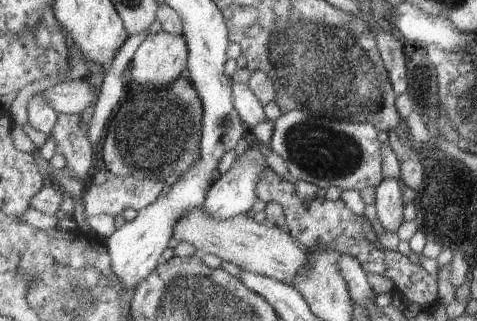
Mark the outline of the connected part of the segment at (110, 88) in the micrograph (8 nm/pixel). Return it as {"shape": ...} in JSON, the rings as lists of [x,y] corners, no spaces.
{"shape":[[[149,33],[141,35],[130,35],[129,39],[123,44],[122,50],[115,56],[105,77],[103,86],[101,86],[101,94],[97,106],[95,106],[95,114],[91,120],[89,128],[89,140],[95,146],[99,140],[103,140],[103,132],[107,128],[107,122],[115,110],[115,106],[119,102],[123,102],[123,98],[127,96],[129,85],[127,85],[127,72],[130,70],[133,58],[139,49],[139,46],[147,40]]]}

